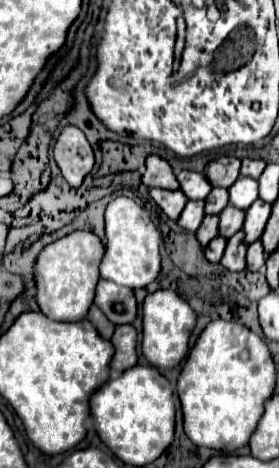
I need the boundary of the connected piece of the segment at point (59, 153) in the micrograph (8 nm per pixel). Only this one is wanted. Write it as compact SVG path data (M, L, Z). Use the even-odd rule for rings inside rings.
M77 126L63 128L55 144L55 162L59 164L63 178L73 188L79 188L85 176L93 170L95 166L93 148Z

